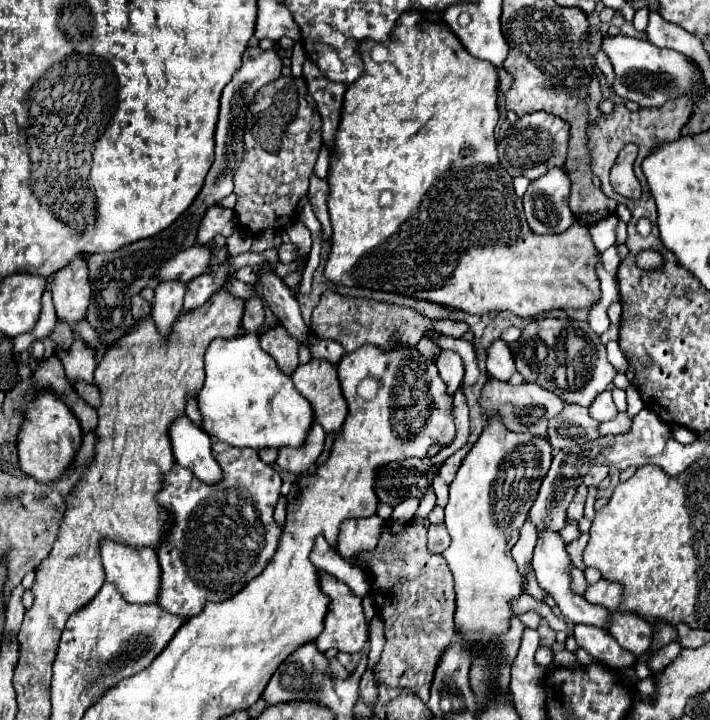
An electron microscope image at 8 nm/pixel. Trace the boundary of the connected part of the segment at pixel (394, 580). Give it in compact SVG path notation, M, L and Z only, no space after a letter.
M410 522L410 524L386 524L378 542L378 552L374 552L374 564L370 564L370 582L372 582L372 598L374 602L382 602L378 614L384 620L386 646L380 662L374 668L374 676L392 688L410 688L424 702L430 698L430 680L434 676L434 664L438 664L438 656L446 644L450 644L456 628L454 628L454 576L442 556L430 554L426 548L426 532L430 522Z

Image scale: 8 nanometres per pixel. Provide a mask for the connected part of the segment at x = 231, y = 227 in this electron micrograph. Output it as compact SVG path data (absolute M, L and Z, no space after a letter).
M212 206L202 224L200 224L200 230L198 230L198 242L200 244L208 244L214 240L216 234L222 234L222 236L230 236L234 234L236 230L236 216L230 208L224 208L224 206Z

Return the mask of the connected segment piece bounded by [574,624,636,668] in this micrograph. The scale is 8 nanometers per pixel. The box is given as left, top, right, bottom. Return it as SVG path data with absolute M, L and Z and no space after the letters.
M578 624L574 626L574 638L580 648L588 650L590 656L602 660L610 668L634 668L636 656L630 650L622 650L620 644L598 626Z

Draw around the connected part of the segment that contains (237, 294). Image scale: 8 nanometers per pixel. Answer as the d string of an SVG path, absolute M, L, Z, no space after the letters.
M232 279L229 282L230 291L235 298L245 298L254 293L255 286L245 284L238 279Z

